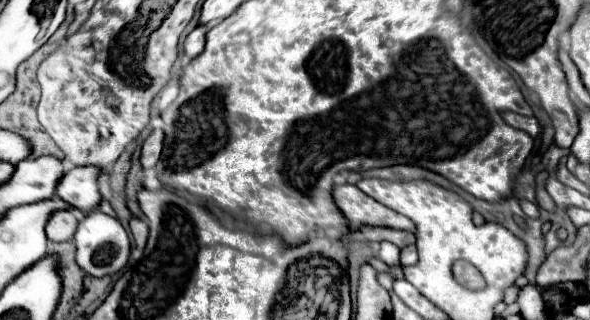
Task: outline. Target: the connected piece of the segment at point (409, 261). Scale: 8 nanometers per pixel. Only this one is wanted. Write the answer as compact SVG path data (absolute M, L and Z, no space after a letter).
M415 245L407 246L401 249L400 263L402 266L410 266L418 261L418 253Z

